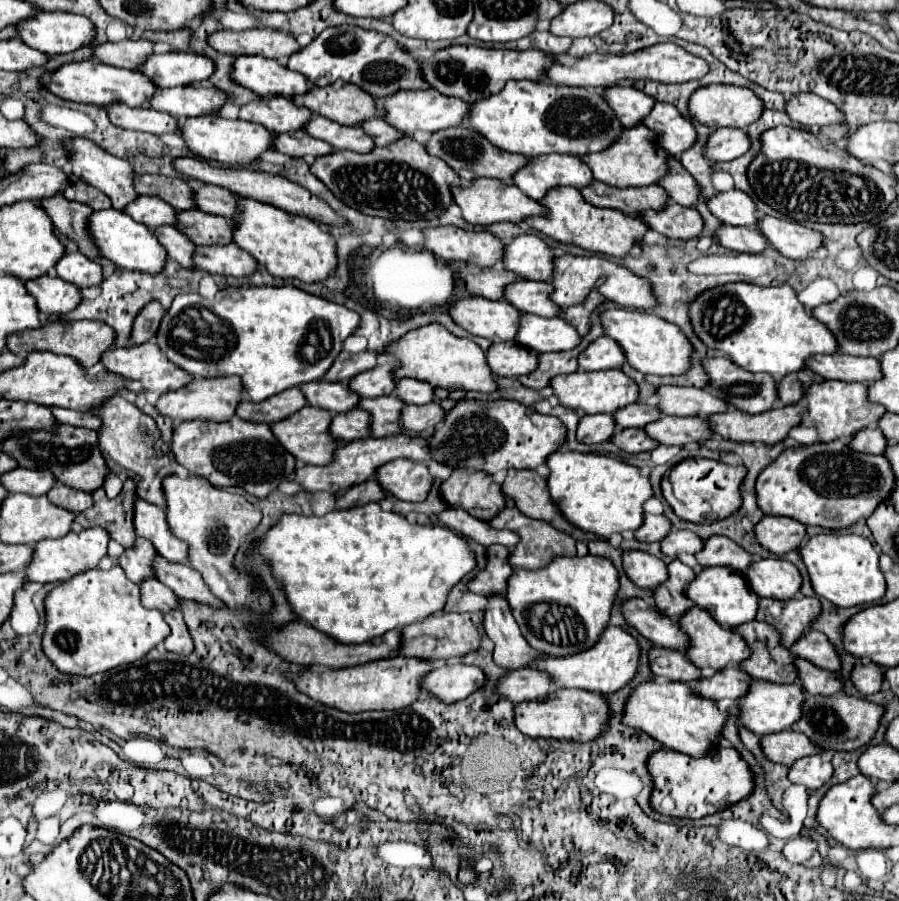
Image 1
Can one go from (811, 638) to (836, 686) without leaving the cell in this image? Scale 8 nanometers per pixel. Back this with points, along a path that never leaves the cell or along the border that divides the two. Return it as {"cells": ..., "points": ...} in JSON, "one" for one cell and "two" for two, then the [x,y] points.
{"cells":"two","points":[[795,657],[803,658],[804,660],[809,660],[814,666],[816,666],[816,668],[821,668],[822,670],[827,670],[830,672],[839,671]]}

